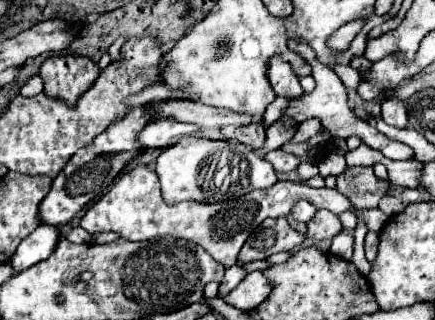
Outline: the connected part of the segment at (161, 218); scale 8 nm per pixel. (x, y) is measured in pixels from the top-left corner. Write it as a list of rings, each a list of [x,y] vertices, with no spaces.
[[[137,163],[121,171],[113,179],[111,189],[87,209],[79,225],[87,229],[91,235],[101,233],[101,231],[113,231],[127,241],[151,241],[159,237],[185,239],[193,245],[203,247],[217,263],[221,263],[227,269],[237,263],[237,255],[243,243],[263,219],[287,215],[289,209],[299,199],[309,199],[317,209],[323,207],[335,215],[343,211],[351,211],[351,203],[347,203],[345,195],[341,195],[339,191],[327,189],[327,187],[313,189],[307,183],[299,183],[299,181],[295,183],[279,181],[267,189],[257,189],[239,199],[229,199],[229,201],[219,201],[219,203],[205,203],[205,201],[195,201],[195,199],[167,203],[163,199],[159,175],[153,169],[153,165]]]

